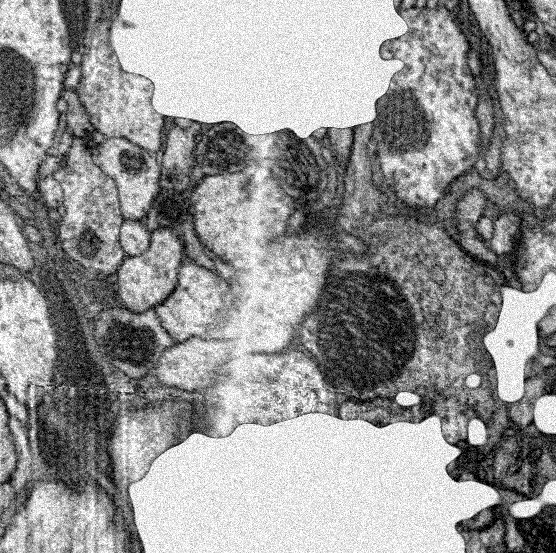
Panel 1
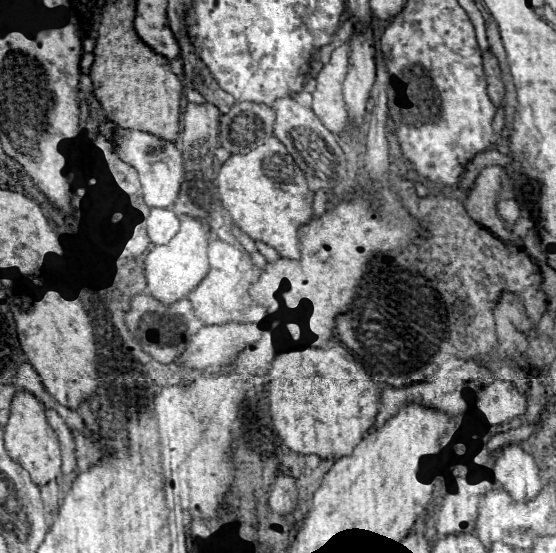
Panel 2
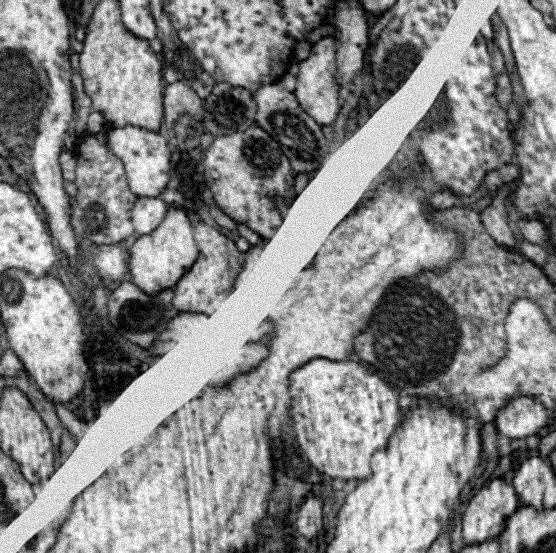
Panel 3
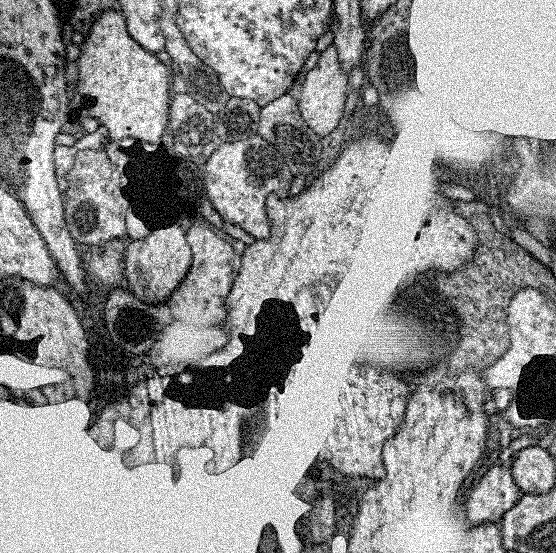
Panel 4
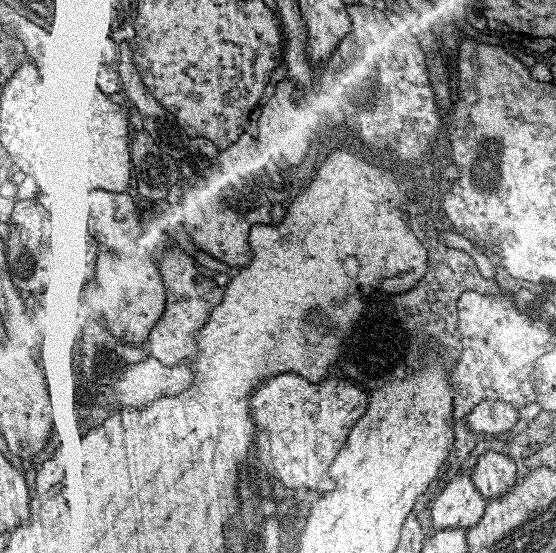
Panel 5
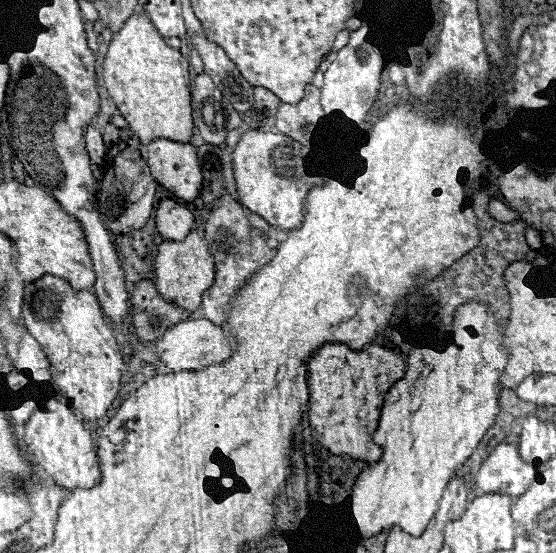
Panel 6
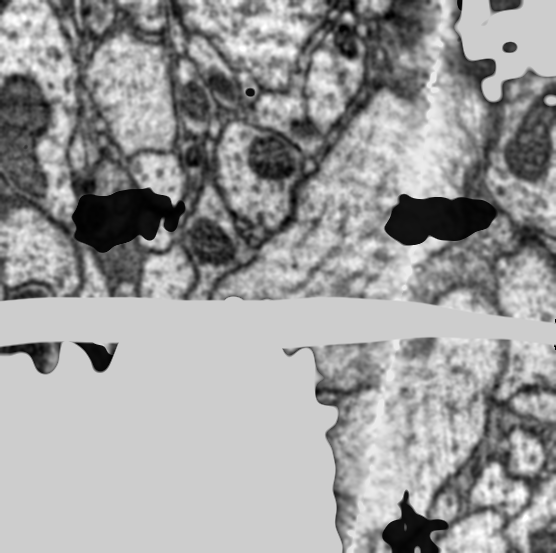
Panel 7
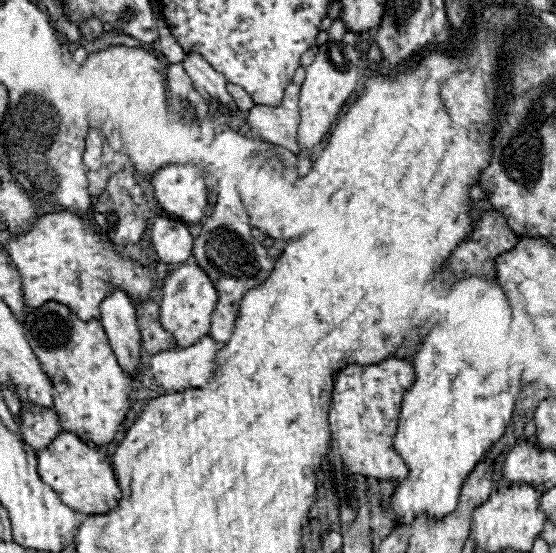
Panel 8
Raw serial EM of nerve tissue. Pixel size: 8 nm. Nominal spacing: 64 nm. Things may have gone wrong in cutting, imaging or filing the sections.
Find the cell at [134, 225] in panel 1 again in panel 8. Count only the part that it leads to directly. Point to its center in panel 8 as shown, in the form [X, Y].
[175, 243]

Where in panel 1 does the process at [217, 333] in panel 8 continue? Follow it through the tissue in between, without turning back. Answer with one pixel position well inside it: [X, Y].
[200, 307]

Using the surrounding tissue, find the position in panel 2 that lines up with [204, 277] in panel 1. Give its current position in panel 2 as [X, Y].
[234, 258]

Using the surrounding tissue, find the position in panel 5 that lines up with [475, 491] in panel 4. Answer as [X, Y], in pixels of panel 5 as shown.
[434, 503]

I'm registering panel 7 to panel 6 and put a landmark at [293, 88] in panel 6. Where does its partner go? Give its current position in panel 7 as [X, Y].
[277, 73]

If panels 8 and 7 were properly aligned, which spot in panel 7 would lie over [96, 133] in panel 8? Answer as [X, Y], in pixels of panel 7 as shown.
[80, 126]

